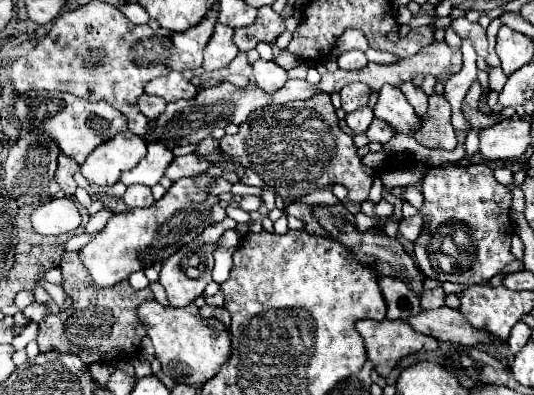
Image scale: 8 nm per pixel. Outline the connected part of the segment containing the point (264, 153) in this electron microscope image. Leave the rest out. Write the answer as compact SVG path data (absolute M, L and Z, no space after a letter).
M316 95L308 101L294 101L286 105L268 105L260 111L254 111L242 125L236 135L226 135L220 139L220 149L222 153L230 155L242 167L252 169L266 185L274 189L302 189L306 193L312 193L316 189L324 189L328 185L340 183L348 187L348 197L346 197L346 209L350 213L358 213L362 201L368 199L370 187L372 187L372 175L374 171L362 163L362 159L356 153L352 135L346 135L338 127L338 117L336 111L330 103L330 95Z

